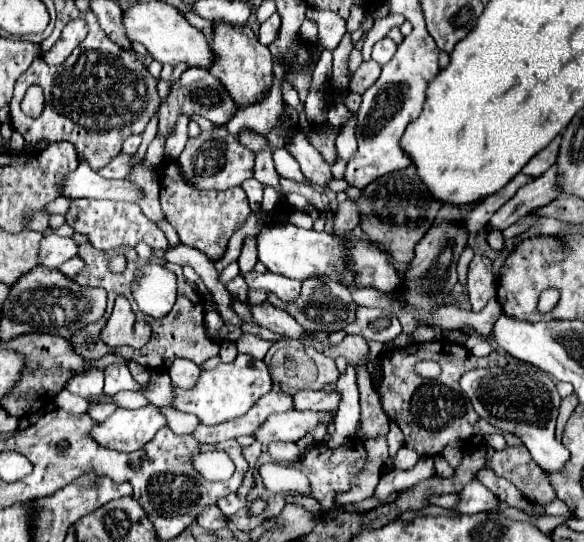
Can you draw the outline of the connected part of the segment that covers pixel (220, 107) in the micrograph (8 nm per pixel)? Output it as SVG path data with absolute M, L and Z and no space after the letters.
M190 68L186 72L182 72L180 80L176 80L170 86L170 92L166 96L166 100L160 106L160 122L158 122L158 132L168 138L174 132L176 120L180 116L180 110L192 118L192 116L204 116L208 120L212 120L214 124L226 124L232 114L236 112L236 106L232 102L232 98L228 96L228 92L224 90L224 86L204 68Z

